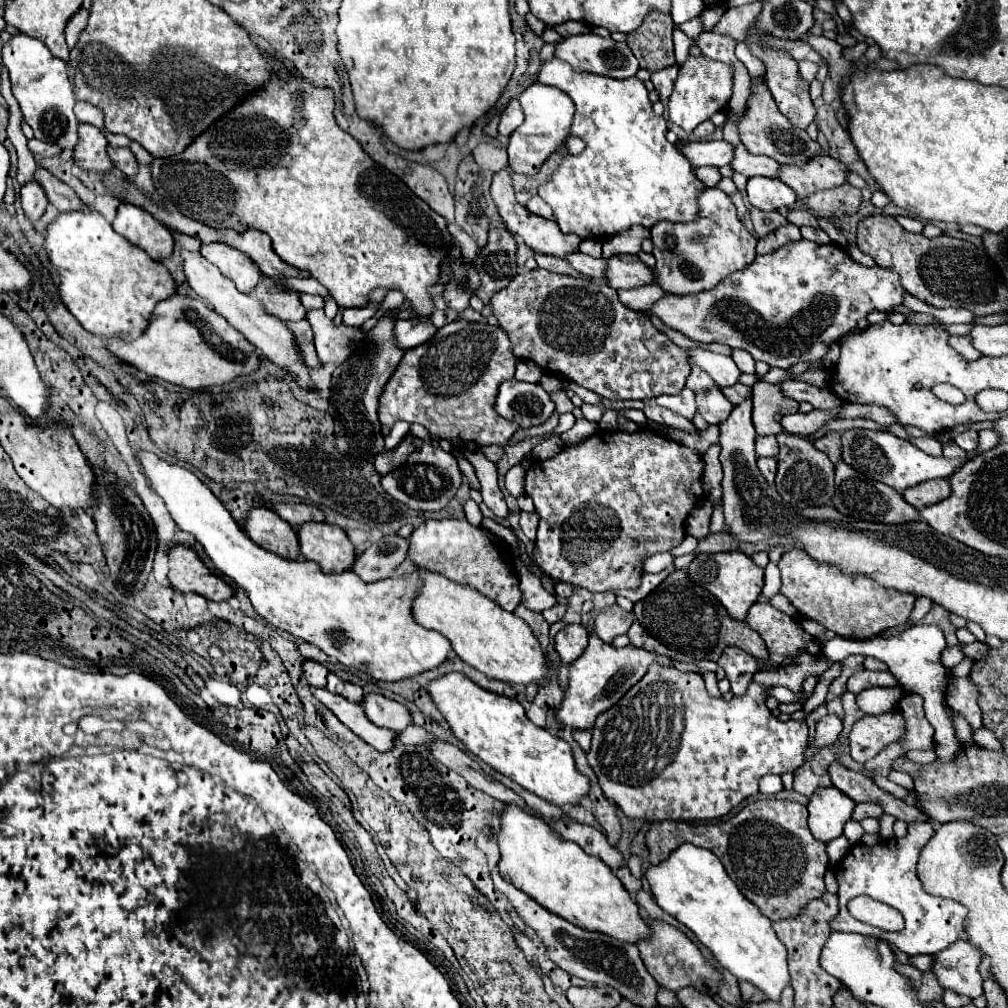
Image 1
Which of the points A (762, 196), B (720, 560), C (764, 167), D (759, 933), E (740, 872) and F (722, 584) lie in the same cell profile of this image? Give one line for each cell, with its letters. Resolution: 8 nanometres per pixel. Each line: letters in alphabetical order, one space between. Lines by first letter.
A
B F
C
D
E

